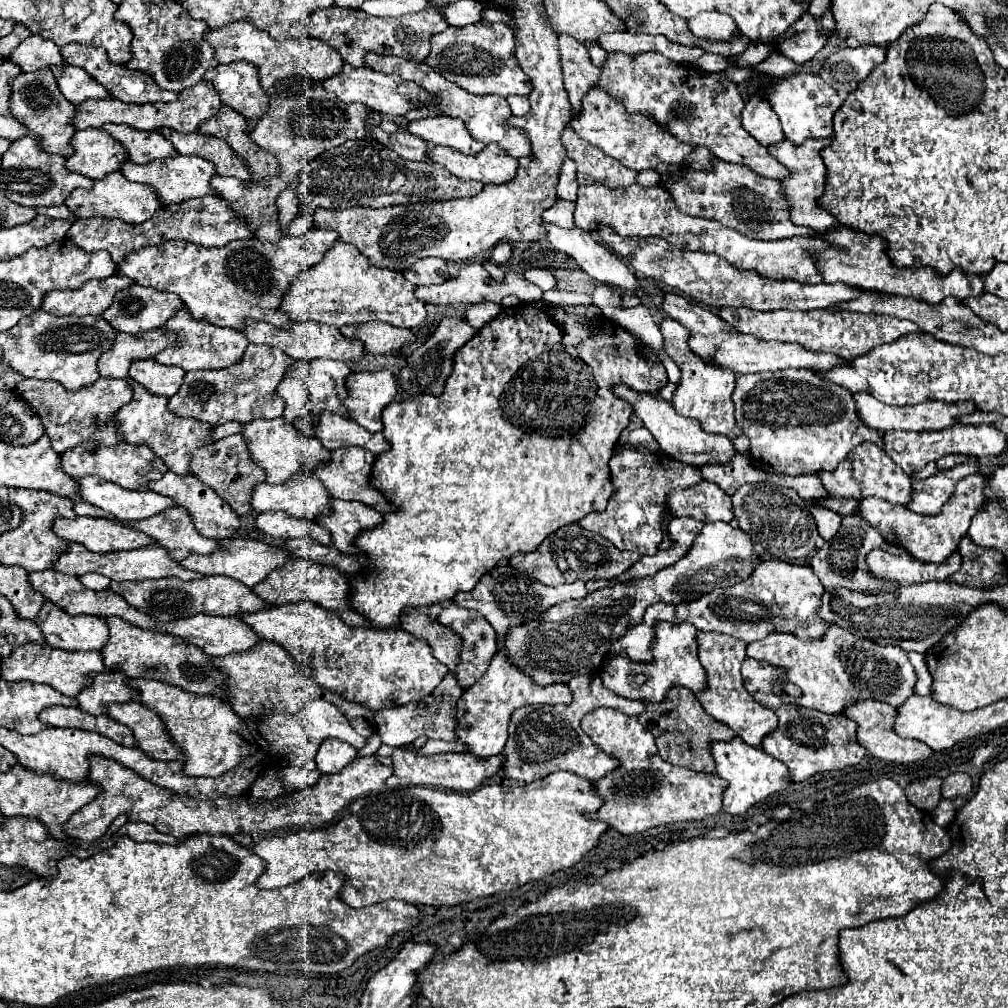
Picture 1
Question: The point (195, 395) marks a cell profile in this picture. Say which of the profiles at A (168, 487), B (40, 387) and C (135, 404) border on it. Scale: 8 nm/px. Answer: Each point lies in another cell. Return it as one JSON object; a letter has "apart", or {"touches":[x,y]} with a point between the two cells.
{"A":"apart","B":"apart","C":{"touches":[187,416]}}

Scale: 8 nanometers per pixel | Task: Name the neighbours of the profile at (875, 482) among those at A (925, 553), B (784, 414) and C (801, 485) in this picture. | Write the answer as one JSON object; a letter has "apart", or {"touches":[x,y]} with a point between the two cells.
{"A":{"touches":[882,499]},"B":{"touches":[848,453]},"C":{"touches":[822,484]}}

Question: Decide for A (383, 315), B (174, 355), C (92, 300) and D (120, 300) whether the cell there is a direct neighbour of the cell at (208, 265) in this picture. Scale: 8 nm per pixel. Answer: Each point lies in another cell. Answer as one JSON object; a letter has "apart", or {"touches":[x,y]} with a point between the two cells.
{"A":{"touches":[299,274]},"B":{"touches":[208,320]},"C":{"touches":[126,276]},"D":{"touches":[162,290]}}

